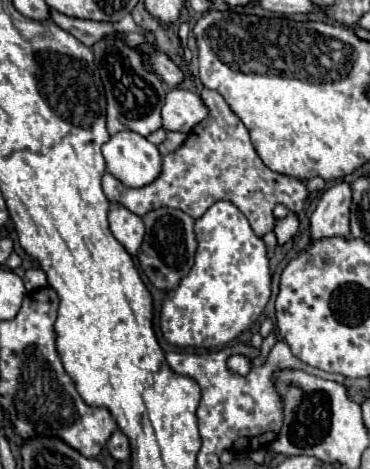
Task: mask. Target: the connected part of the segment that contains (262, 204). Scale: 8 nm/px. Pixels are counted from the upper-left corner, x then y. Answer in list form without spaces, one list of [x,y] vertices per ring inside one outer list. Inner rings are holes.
[[[204,87],[200,95],[210,113],[190,131],[180,149],[164,157],[160,177],[142,189],[130,189],[106,171],[102,177],[104,195],[110,201],[122,203],[126,209],[140,217],[158,207],[176,207],[194,219],[202,217],[206,209],[216,201],[228,199],[250,219],[254,233],[262,237],[272,231],[274,205],[282,203],[294,213],[300,213],[304,209],[304,203],[310,197],[306,183],[290,175],[278,175],[262,163],[250,143],[248,129],[238,119],[238,115],[230,111],[230,105],[222,99],[218,91],[210,91],[208,87]]]

